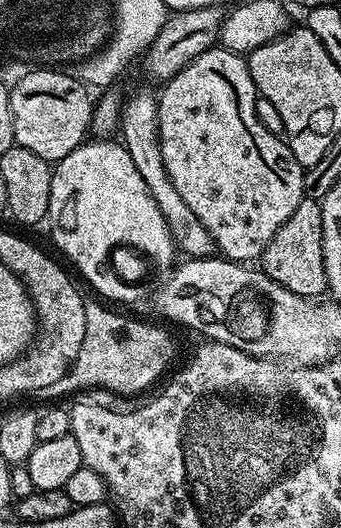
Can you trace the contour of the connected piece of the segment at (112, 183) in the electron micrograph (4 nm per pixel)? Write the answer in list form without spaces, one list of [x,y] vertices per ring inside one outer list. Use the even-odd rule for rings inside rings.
[[[97,137],[92,141],[81,143],[74,151],[67,153],[67,157],[56,160],[51,177],[47,227],[53,230],[54,245],[77,266],[78,273],[98,291],[98,296],[114,295],[129,303],[141,295],[141,287],[137,283],[143,282],[149,271],[145,259],[164,269],[174,266],[173,238],[167,229],[167,221],[163,221],[163,213],[159,213],[155,197],[151,197],[143,177],[139,177],[139,169],[135,169],[135,161],[131,161],[131,153],[127,153],[124,143],[109,137]],[[116,247],[130,247],[133,250],[129,255],[129,279],[133,283],[117,284],[117,271],[113,268],[112,259]]]

